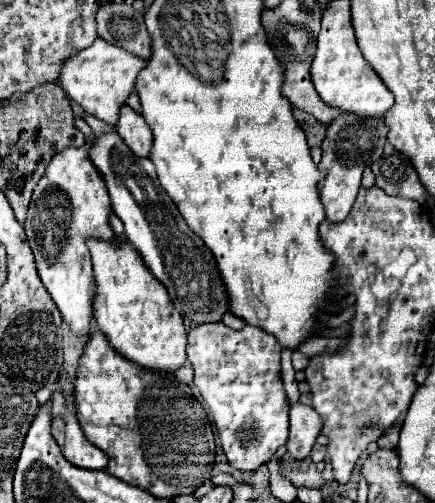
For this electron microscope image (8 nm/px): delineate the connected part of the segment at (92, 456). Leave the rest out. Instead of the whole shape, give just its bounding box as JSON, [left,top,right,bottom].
[62,396,108,470]

